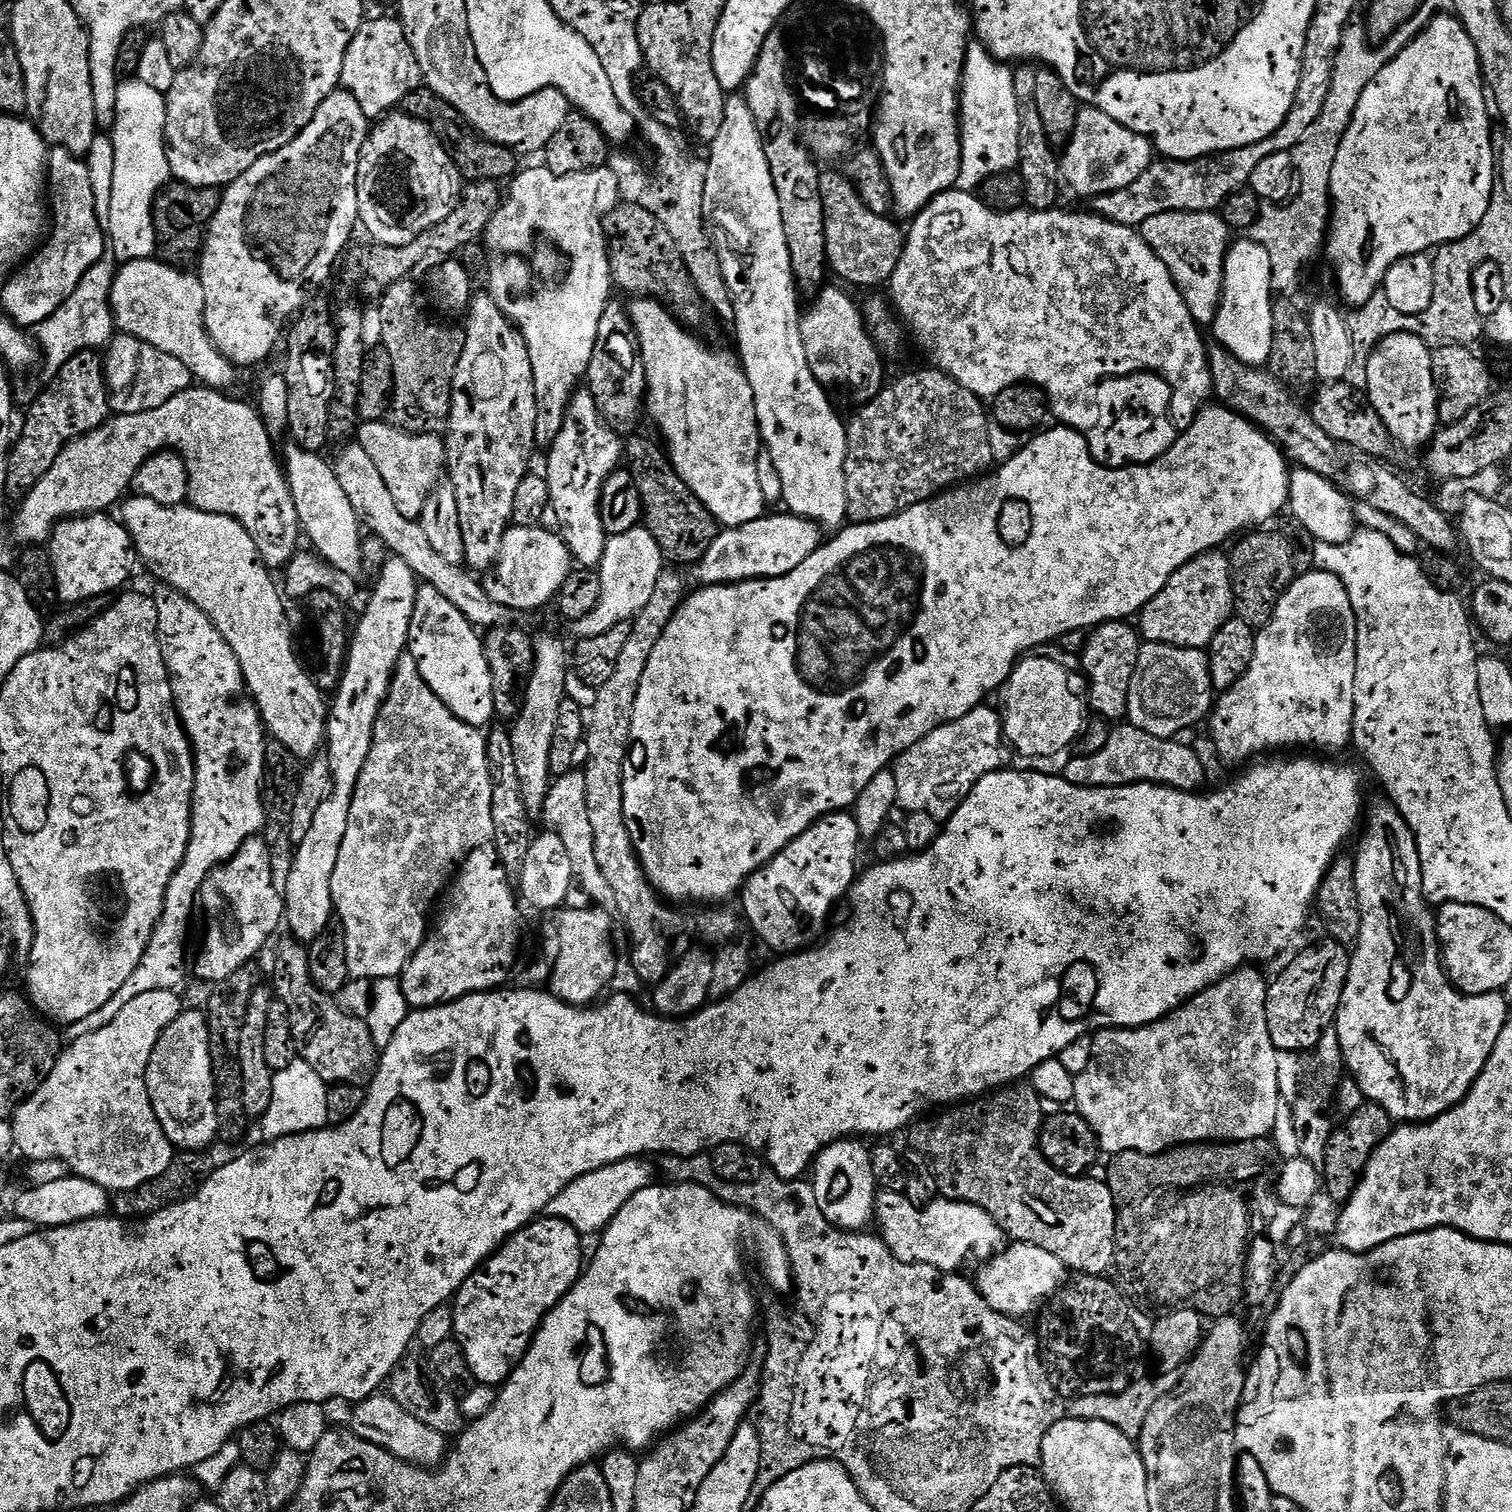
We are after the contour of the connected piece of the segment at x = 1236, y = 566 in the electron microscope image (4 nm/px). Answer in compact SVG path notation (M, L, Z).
M1252 530L1243 537L1244 540L1233 552L1232 587L1236 590L1235 615L1253 626L1263 626L1272 617L1280 596L1298 575L1296 569L1296 548L1288 536L1280 532Z

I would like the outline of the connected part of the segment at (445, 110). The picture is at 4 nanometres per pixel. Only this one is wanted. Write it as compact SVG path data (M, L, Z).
M421 86L415 92L411 92L404 99L402 108L409 116L418 116L431 124L433 132L450 149L453 160L456 161L461 173L469 181L494 180L504 182L515 177L518 171L518 165L516 165L517 153L511 148L507 148L502 144L495 144L494 141L480 135L475 128L469 125L464 115L458 110L454 110L454 106L450 106L450 102L446 102L441 96L434 94L431 88Z

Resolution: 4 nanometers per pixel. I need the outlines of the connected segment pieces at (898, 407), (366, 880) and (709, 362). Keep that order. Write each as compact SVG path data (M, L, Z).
M931 370L932 372L908 372L901 380L896 380L885 386L875 398L867 401L864 408L851 421L847 421L848 429L848 453L846 454L846 494L848 495L848 520L853 524L869 524L885 520L891 516L897 516L905 512L910 506L921 504L924 500L931 500L932 497L940 495L941 492L959 485L961 482L971 481L981 474L987 473L990 466L993 467L992 451L990 450L990 416L986 411L986 404L981 397L975 396L966 386L962 386L954 378L950 378L942 371Z
M405 654L398 662L396 672L392 676L388 697L376 719L370 758L366 758L366 766L362 766L362 774L358 774L358 782L350 806L350 818L346 822L346 838L342 838L342 846L338 850L338 862L334 865L334 874L330 878L332 906L338 917L338 923L342 925L346 934L346 962L349 977L354 980L366 979L373 982L383 982L399 977L405 966L412 961L412 955L424 944L424 937L430 928L429 913L433 911L442 893L452 883L453 876L460 871L460 865L475 848L489 843L493 836L492 767L488 765L488 741L485 733L459 720L444 705L442 698L438 698L438 694L434 694L434 690L426 686L426 678L422 678L418 670L418 662L414 662L412 655Z
M636 298L633 304L627 305L628 316L632 319L632 331L636 340L640 343L640 356L644 359L644 373L646 374L646 382L648 383L648 394L646 397L650 416L656 419L656 424L660 427L660 432L664 435L663 443L666 445L668 459L676 473L684 479L686 486L690 486L690 490L696 497L707 506L710 514L718 522L727 522L729 525L735 526L746 520L757 520L759 516L765 515L766 505L764 495L762 494L762 485L758 482L758 458L762 451L762 441L760 439L760 423L758 422L758 414L754 406L754 390L750 390L750 382L744 373L744 366L740 363L735 355L732 356L728 352L715 352L712 348L700 344L700 340L696 336L691 336L689 329L667 307L662 306L661 301L655 298Z

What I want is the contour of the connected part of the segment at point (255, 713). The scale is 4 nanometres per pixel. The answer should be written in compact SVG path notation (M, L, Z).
M167 586L157 587L157 592L154 592L156 609L158 610L158 634L160 635L160 645L162 646L162 654L164 661L168 667L168 678L172 682L172 698L176 702L176 713L180 715L180 723L184 726L184 732L188 735L188 741L192 744L192 751L196 758L196 781L194 782L194 794L192 795L192 833L190 834L190 842L188 849L184 855L183 862L178 866L178 870L170 878L170 886L166 890L166 898L164 899L164 912L160 915L160 923L156 926L156 932L153 936L156 940L150 938L146 954L142 954L142 962L138 962L138 970L130 974L130 978L123 984L122 989L114 994L113 998L99 1010L94 1010L94 1014L90 1014L90 1018L82 1018L82 1022L74 1022L67 1025L66 1036L69 1041L82 1038L86 1034L94 1034L94 1030L102 1030L102 1026L106 1026L110 1022L114 1022L114 1018L118 1018L118 1014L122 1014L123 1007L127 1003L134 1002L141 994L149 993L150 990L176 990L181 986L187 976L190 976L190 960L188 964L188 923L192 920L192 908L197 907L198 897L200 895L200 887L205 878L220 864L225 864L234 853L245 844L247 840L253 839L264 826L266 821L266 813L264 811L264 797L262 795L262 785L264 782L264 759L266 758L266 729L264 721L260 718L260 711L256 709L256 701L252 699L247 684L244 683L244 675L240 669L238 658L234 654L234 650L230 650L230 646L226 642L226 638L222 638L222 634L214 626L214 622L210 622L210 618L202 610L198 610L198 606L194 606L194 602L190 602L190 598L183 596L178 590Z

